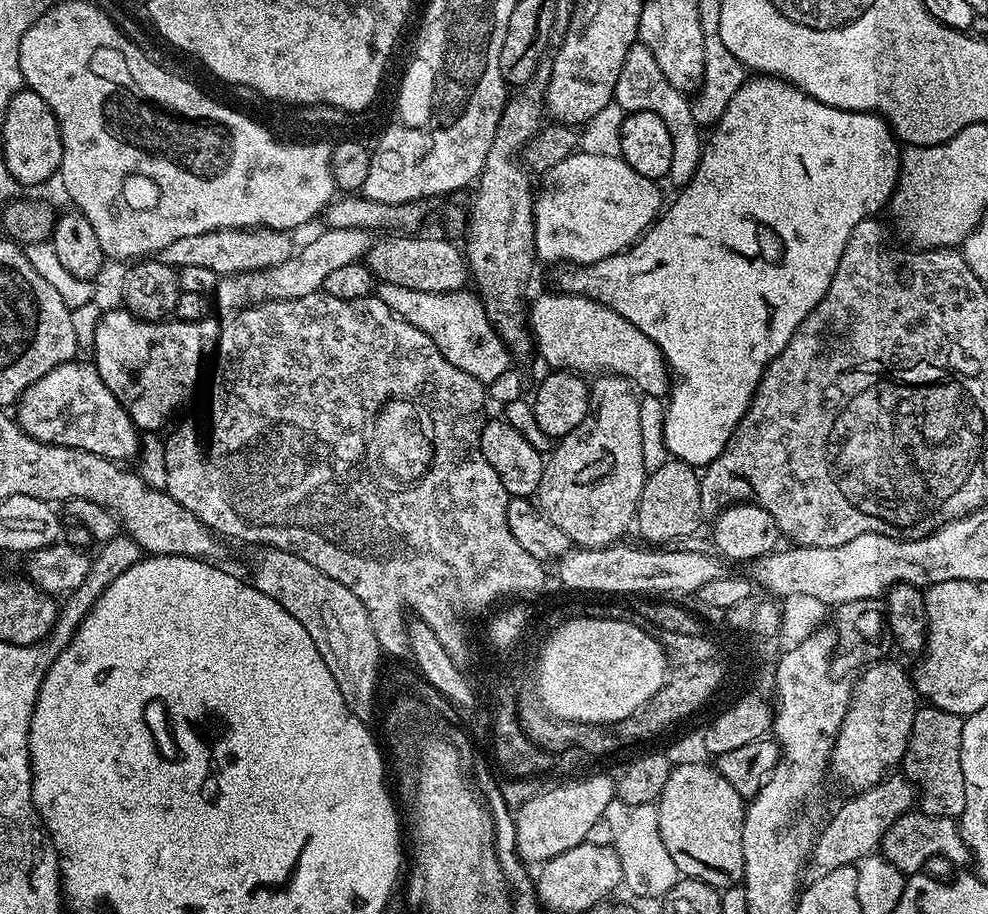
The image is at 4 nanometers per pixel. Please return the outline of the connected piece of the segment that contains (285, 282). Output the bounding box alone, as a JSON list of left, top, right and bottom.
[214,228,370,314]

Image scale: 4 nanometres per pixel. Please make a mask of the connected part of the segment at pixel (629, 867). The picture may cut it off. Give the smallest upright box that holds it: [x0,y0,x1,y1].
[614,804,678,898]

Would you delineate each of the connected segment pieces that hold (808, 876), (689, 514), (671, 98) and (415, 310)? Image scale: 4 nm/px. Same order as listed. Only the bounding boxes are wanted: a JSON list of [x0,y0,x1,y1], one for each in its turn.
[[803,774,917,884],[638,458,703,546],[615,42,704,186],[378,283,514,386]]

